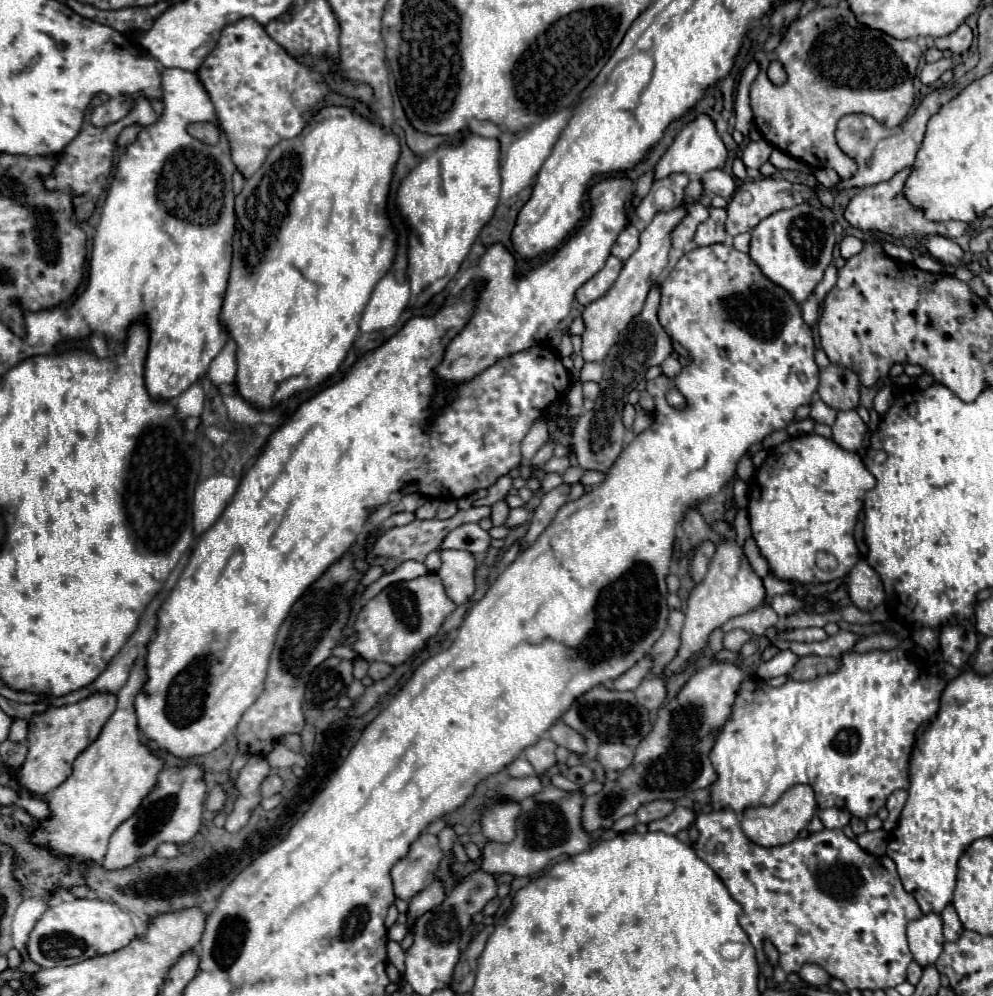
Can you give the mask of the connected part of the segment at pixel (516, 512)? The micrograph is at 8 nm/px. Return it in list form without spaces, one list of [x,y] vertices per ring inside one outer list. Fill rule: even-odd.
[[[524,505],[524,507],[518,507],[518,509],[512,509],[508,519],[506,519],[506,525],[508,527],[516,527],[516,525],[522,525],[522,523],[528,523],[532,519],[532,511]]]

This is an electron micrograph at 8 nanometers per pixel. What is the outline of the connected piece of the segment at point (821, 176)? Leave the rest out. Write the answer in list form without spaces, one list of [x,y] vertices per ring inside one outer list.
[[[816,169],[814,175],[816,175],[820,185],[824,185],[824,187],[828,187],[832,191],[834,191],[834,185],[840,181],[840,177],[838,177],[838,173],[834,169]]]

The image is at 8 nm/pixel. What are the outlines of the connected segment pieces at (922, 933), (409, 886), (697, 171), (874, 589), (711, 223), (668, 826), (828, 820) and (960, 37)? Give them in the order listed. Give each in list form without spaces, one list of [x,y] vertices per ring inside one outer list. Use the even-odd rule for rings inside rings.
[[[922,915],[908,923],[908,945],[914,955],[914,961],[920,967],[930,967],[938,961],[942,953],[944,935],[942,935],[942,919],[940,915]]]
[[[424,831],[412,843],[408,855],[392,867],[396,897],[410,901],[420,891],[424,891],[434,881],[442,857],[444,853],[438,845],[438,837]]]
[[[700,115],[676,135],[676,139],[670,145],[670,149],[666,151],[666,155],[654,167],[654,179],[658,181],[672,173],[686,173],[690,177],[700,177],[710,169],[722,169],[724,161],[726,161],[726,147],[722,143],[722,139],[718,137],[712,119],[706,115]]]
[[[862,559],[848,575],[848,597],[860,611],[872,611],[884,601],[884,587],[878,573]]]
[[[710,207],[710,219],[698,225],[698,231],[694,235],[696,245],[712,245],[712,243],[724,243],[726,241],[726,211]]]
[[[676,807],[668,817],[648,823],[648,831],[662,831],[662,833],[666,833],[666,835],[676,835],[678,831],[688,829],[688,827],[692,825],[692,821],[694,821],[692,809]]]
[[[830,807],[830,809],[820,809],[818,817],[822,819],[826,829],[842,829],[850,823],[850,811],[846,809],[838,809],[838,807]]]
[[[962,23],[954,33],[936,39],[936,47],[938,47],[940,51],[946,51],[946,49],[948,49],[948,51],[952,51],[952,53],[956,53],[956,55],[968,51],[970,43],[972,43],[972,29],[970,29],[966,23]]]

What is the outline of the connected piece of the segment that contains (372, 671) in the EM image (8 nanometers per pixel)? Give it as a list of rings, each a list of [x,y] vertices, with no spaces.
[[[370,663],[368,675],[370,675],[374,681],[378,681],[380,675],[390,675],[392,671],[394,671],[394,667],[388,665],[388,663]]]

